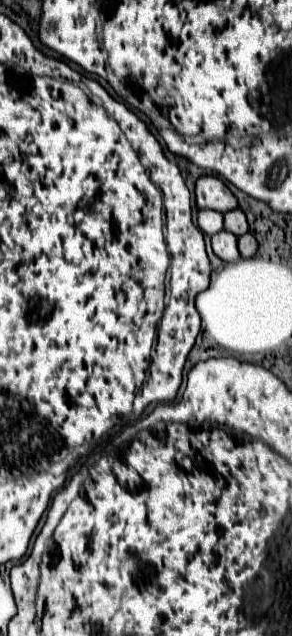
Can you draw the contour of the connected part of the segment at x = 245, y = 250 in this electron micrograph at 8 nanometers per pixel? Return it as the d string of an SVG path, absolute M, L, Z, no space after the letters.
M246 233L246 235L242 235L242 237L238 239L238 249L240 249L240 255L242 255L244 259L254 257L256 251L258 251L258 241L254 239L252 233Z

